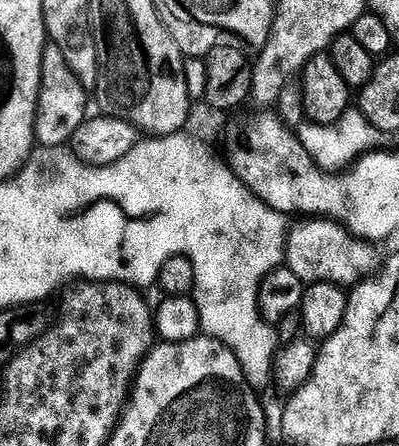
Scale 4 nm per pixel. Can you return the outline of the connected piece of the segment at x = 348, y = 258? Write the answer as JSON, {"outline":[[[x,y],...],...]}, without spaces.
{"outline":[[[314,219],[302,227],[296,226],[285,241],[285,264],[304,285],[329,283],[337,287],[355,286],[363,278],[375,274],[382,263],[373,244],[353,237],[345,226],[324,219]]]}

